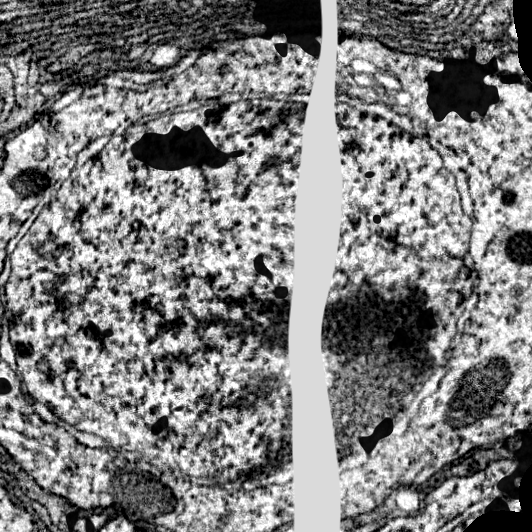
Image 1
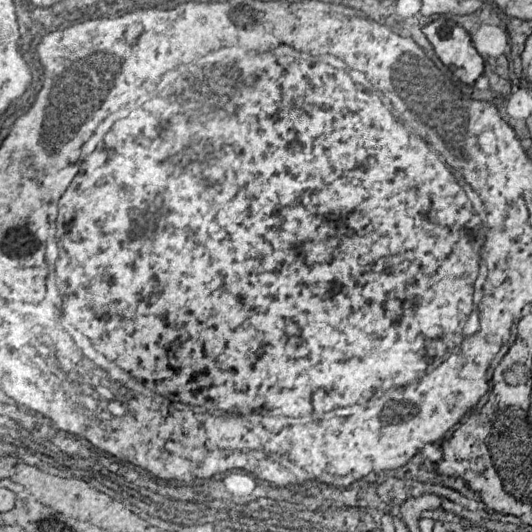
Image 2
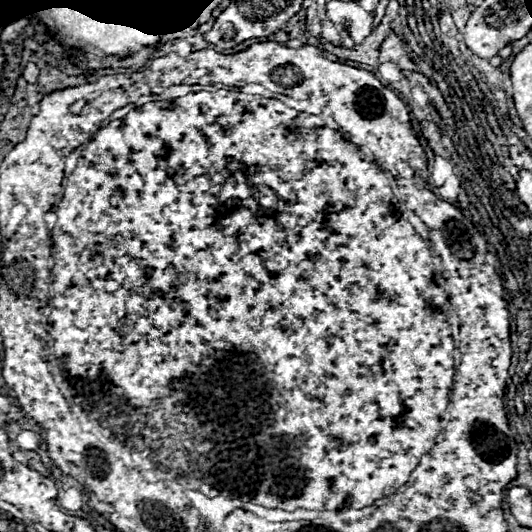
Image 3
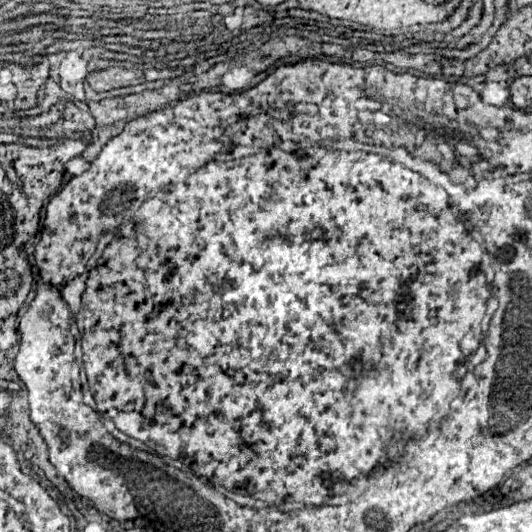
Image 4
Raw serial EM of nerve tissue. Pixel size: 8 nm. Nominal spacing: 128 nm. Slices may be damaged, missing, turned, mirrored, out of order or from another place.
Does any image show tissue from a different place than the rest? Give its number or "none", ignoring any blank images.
none

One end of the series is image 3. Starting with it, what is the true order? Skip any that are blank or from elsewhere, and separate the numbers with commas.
3, 1, 2, 4

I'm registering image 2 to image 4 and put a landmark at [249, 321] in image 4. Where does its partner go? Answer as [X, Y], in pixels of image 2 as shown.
[302, 256]

